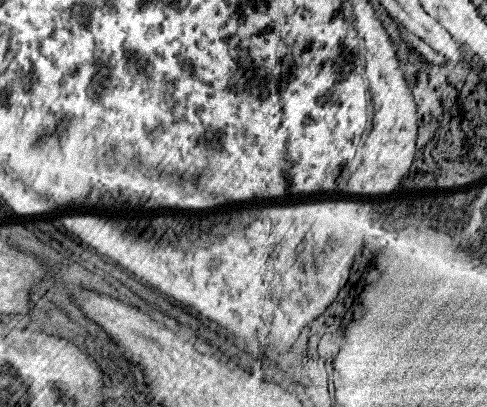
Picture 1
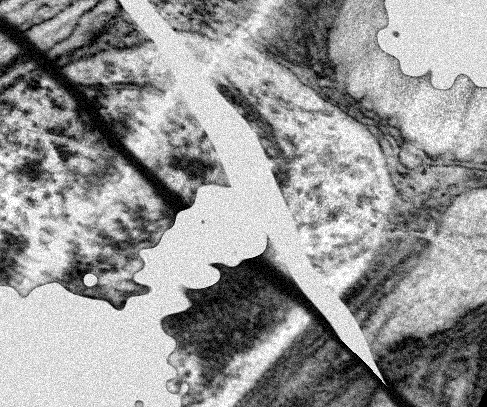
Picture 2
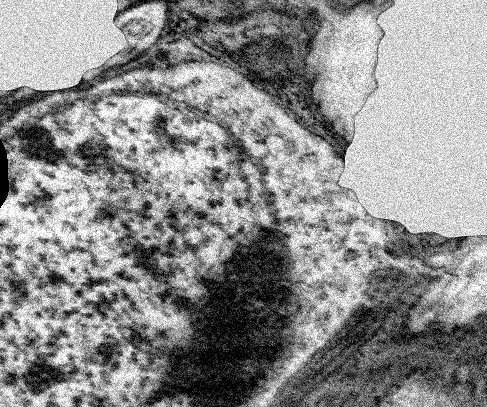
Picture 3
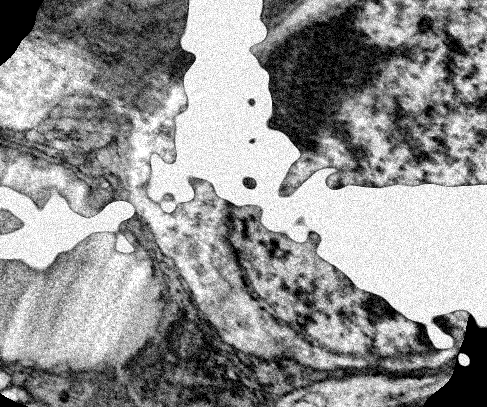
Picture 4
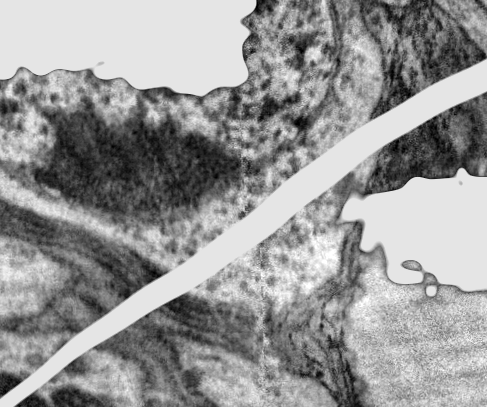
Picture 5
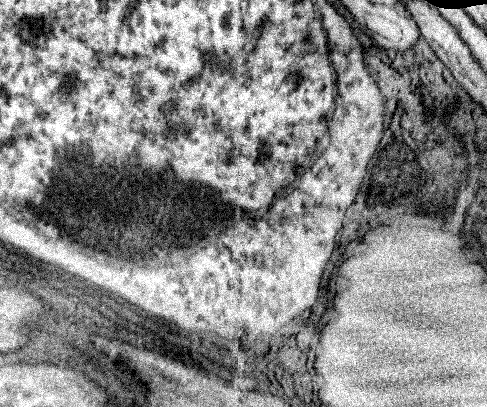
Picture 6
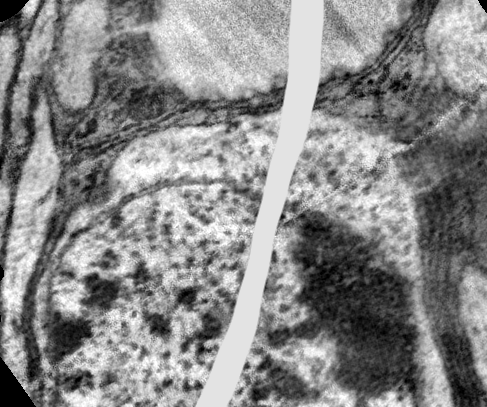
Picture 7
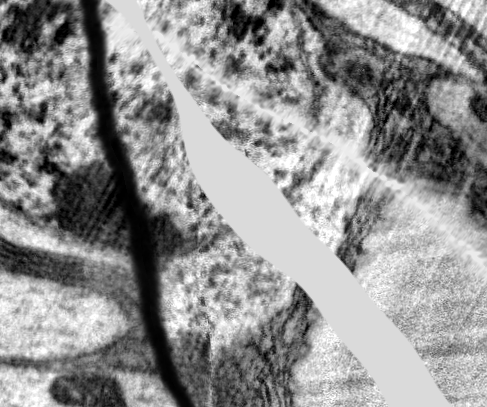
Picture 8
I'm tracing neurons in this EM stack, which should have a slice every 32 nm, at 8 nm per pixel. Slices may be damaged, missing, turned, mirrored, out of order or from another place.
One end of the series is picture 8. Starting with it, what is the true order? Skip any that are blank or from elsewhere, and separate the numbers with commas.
8, 7, 4, 3, 5, 6, 2, 1

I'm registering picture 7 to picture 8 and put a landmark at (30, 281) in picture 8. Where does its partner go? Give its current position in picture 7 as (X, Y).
(476, 363)

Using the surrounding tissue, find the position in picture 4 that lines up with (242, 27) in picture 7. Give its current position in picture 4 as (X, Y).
(80, 280)

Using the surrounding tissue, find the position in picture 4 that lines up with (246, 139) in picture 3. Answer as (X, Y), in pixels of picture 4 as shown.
(233, 272)

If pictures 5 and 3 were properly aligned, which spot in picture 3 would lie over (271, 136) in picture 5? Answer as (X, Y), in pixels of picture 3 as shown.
(247, 189)

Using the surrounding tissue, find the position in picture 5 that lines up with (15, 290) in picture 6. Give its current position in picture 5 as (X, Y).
(21, 251)

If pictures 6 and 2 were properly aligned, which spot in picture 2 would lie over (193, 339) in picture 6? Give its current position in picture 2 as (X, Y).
(372, 271)

